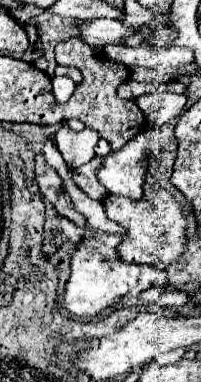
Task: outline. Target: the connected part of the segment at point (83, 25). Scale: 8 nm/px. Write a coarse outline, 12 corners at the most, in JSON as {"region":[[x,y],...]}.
{"region":[[118,19],[78,21],[78,39],[88,45],[120,43],[136,29]]}

